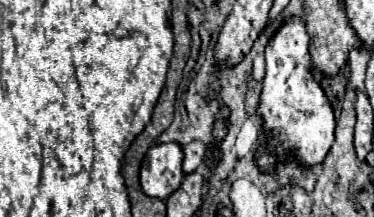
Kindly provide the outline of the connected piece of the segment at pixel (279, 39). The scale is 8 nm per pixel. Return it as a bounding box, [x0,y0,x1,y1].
[260,16,334,170]

